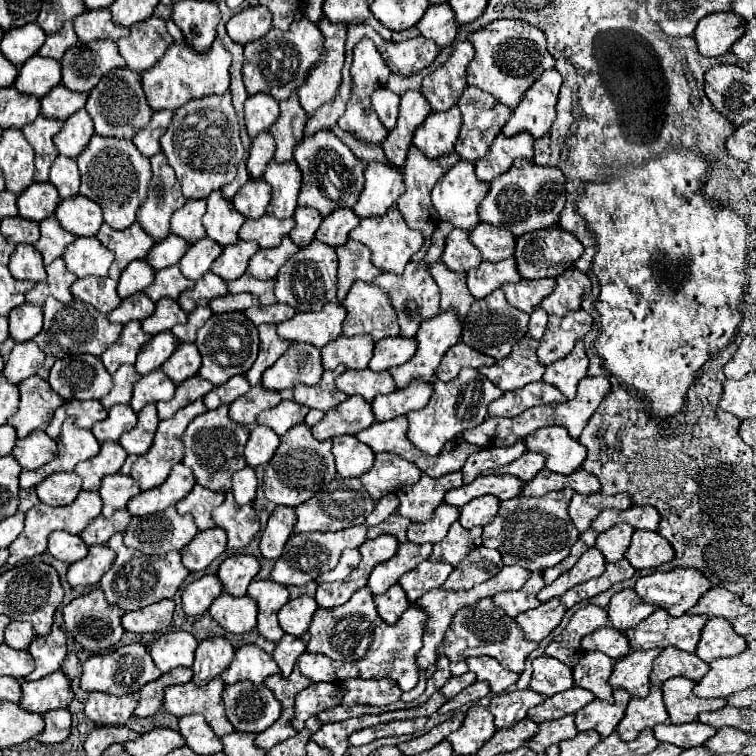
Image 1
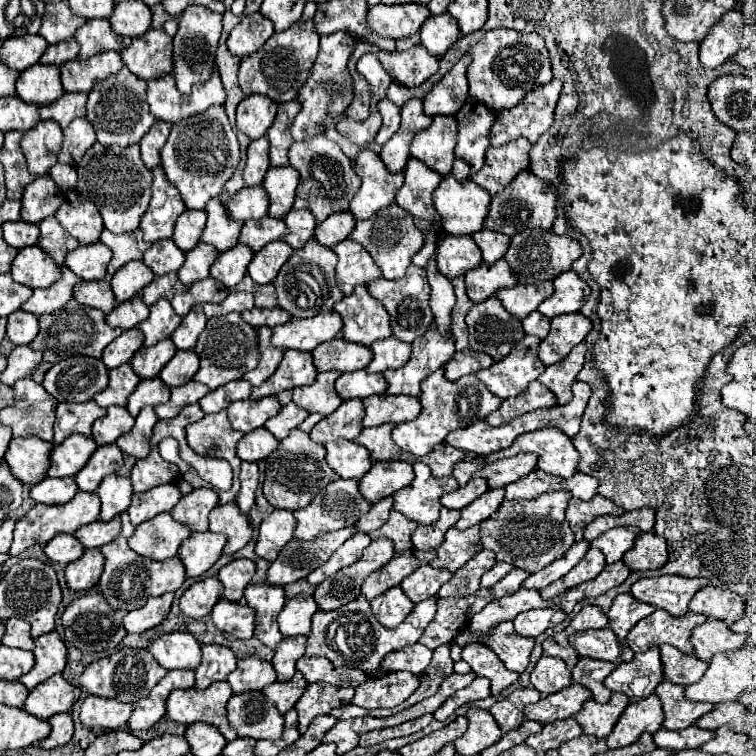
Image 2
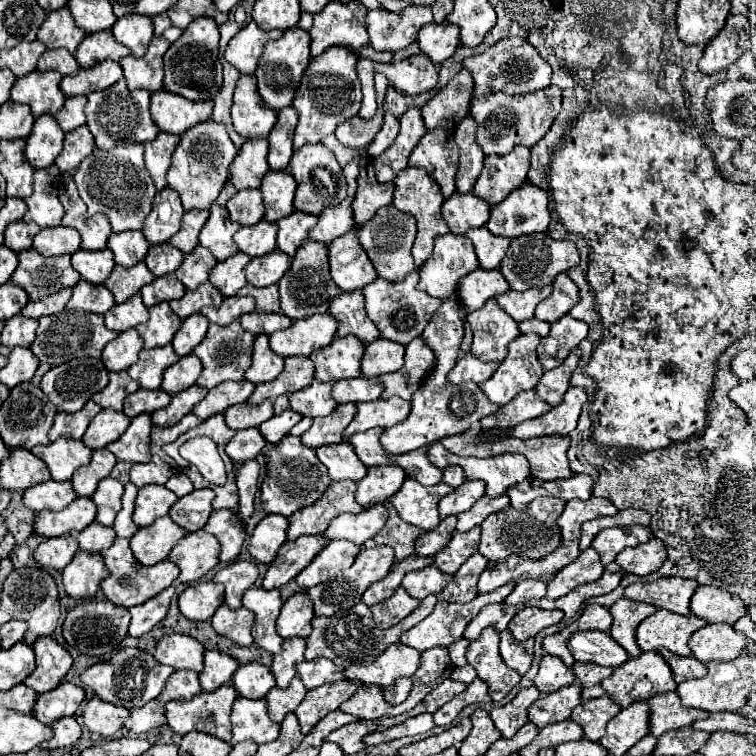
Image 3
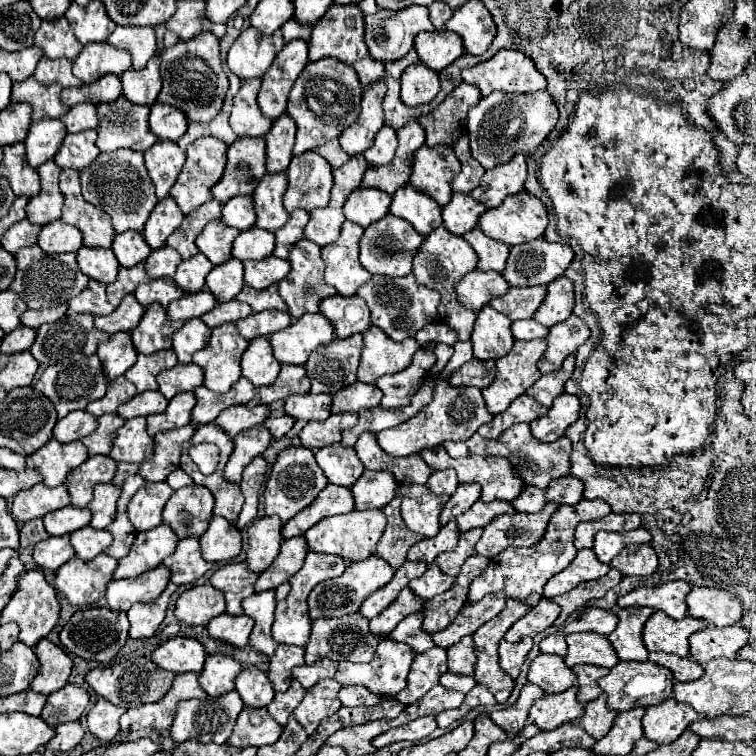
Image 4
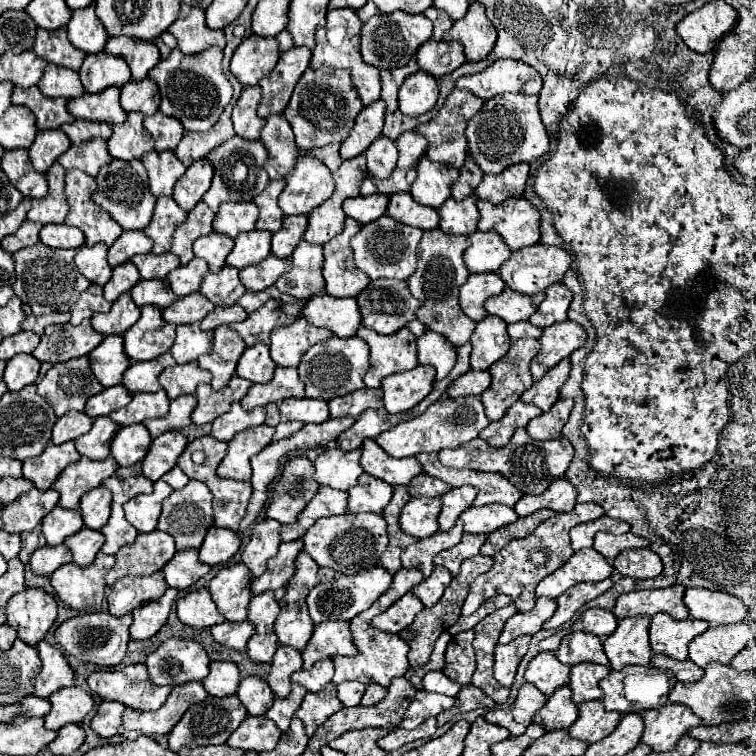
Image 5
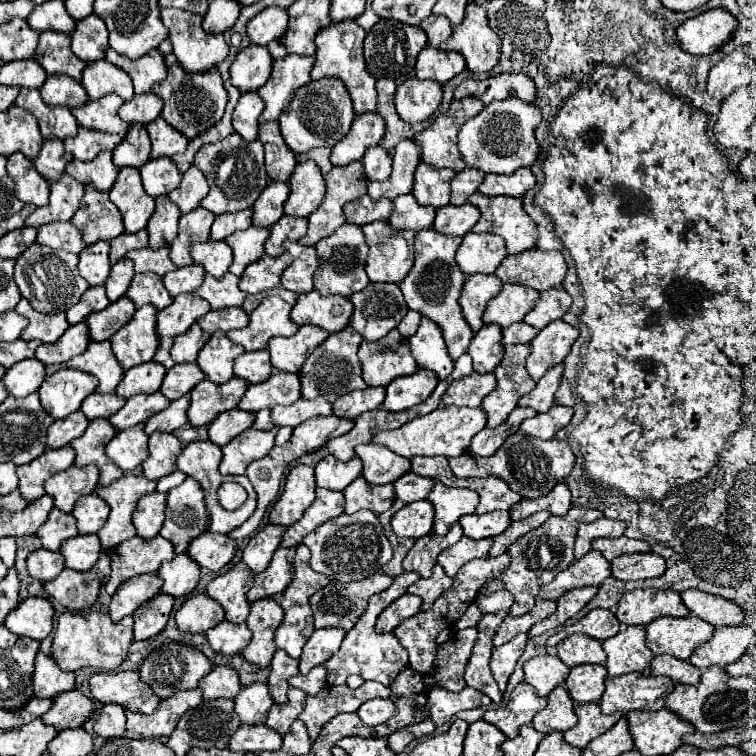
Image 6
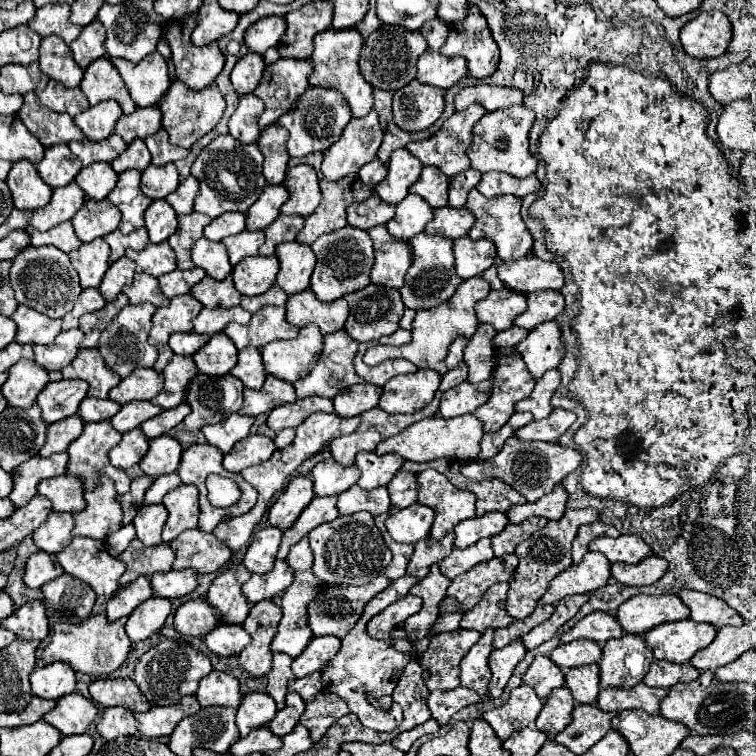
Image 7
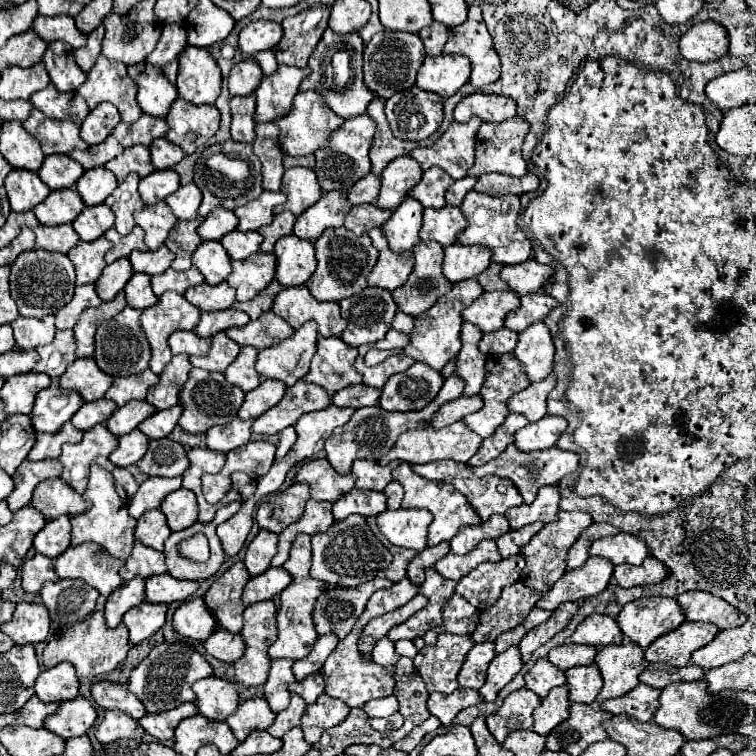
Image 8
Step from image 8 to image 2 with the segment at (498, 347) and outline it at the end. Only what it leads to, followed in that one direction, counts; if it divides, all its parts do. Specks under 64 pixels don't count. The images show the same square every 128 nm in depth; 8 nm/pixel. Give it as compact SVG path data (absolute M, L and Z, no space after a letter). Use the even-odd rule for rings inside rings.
M534 310L532 314L528 314L528 316L522 320L522 324L524 324L526 334L534 334L534 336L538 336L538 338L546 338L548 328L550 328L550 320L548 320L546 316L542 316L538 310Z

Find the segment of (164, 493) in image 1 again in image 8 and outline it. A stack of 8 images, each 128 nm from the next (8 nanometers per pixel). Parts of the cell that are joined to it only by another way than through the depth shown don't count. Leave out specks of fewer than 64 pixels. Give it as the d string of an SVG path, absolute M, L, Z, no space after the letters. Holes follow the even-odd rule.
M148 510L138 518L134 538L140 540L144 546L150 546L154 550L164 550L164 540L168 536L170 530L166 526L166 518L162 510Z

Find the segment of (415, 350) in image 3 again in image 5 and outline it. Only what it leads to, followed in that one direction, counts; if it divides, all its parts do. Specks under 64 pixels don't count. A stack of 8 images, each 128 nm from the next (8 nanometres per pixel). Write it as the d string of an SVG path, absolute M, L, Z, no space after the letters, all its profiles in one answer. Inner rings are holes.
M418 364L408 372L398 372L382 380L380 388L384 392L384 408L390 414L408 412L422 398L428 396L434 382L434 368Z

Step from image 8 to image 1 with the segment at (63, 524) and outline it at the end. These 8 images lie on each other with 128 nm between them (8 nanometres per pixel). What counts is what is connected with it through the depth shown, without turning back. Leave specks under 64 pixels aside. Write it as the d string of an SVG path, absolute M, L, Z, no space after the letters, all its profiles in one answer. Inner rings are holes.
M80 492L76 496L76 500L68 506L48 506L48 504L36 504L34 508L30 508L26 512L26 522L24 522L24 530L20 532L20 536L8 546L8 552L10 552L10 558L8 558L8 564L18 564L26 558L34 558L38 554L44 554L46 552L46 544L48 544L48 536L54 532L54 530L66 530L70 534L80 534L86 524L90 520L94 520L102 510L102 500L98 496L98 492Z

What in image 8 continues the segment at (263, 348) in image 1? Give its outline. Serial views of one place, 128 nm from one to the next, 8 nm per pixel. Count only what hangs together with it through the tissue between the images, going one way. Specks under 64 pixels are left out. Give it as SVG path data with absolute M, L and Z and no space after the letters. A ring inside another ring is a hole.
M250 346L242 348L238 358L224 372L228 382L240 386L244 392L250 392L252 388L256 388L260 384L260 374L254 368L256 356L258 356L258 352L254 348L250 348Z

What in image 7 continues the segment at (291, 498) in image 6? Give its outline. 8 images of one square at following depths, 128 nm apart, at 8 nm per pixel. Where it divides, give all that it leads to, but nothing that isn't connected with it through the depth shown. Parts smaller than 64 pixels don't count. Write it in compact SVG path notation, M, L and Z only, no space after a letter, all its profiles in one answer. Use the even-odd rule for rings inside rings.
M296 476L272 504L268 512L268 524L280 530L288 530L296 522L300 512L312 502L314 498L312 486L314 486L312 478Z

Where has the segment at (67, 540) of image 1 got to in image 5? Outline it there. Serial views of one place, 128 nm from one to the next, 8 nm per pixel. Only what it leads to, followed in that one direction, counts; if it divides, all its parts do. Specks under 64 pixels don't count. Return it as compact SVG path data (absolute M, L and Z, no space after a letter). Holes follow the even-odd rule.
M58 544L58 546L42 546L42 548L38 548L32 554L30 564L32 564L32 570L36 574L50 576L54 570L58 570L62 564L66 564L70 560L72 560L72 552L68 552L68 548L64 544Z

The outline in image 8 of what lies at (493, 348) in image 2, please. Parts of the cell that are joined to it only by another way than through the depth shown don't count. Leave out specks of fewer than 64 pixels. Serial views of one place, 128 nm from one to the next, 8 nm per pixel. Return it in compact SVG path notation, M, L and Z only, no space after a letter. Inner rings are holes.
M468 322L462 326L462 348L458 352L456 372L466 380L464 396L478 394L486 378L486 356L476 346L480 338L482 338L482 330L478 326Z

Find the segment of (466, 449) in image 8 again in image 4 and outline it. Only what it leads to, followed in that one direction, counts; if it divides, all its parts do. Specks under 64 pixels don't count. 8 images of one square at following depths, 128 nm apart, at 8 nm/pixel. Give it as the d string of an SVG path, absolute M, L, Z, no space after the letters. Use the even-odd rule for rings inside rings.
M436 378L434 380L434 398L428 406L424 406L422 410L418 410L418 414L414 418L410 418L408 422L394 426L390 430L378 432L378 444L380 448L390 454L390 456L408 456L408 454L416 454L424 448L434 448L440 446L446 440L464 440L470 438L472 432L476 432L482 424L492 422L494 414L488 412L482 392L478 388L472 386L462 386L462 388L454 388L448 384L446 378Z

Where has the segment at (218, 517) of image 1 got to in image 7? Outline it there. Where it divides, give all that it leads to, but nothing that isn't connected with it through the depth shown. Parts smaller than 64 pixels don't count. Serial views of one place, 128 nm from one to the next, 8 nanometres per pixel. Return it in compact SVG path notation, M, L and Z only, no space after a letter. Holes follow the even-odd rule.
M198 528L184 530L170 546L176 552L172 568L194 568L198 574L218 572L232 556L232 550L224 542Z

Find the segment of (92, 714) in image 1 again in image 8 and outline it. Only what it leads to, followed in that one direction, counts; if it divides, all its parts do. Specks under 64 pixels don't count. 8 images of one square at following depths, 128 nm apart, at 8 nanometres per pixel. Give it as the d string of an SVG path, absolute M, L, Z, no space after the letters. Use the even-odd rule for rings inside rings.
M108 710L104 720L98 724L94 736L102 744L108 744L118 738L142 738L144 728L134 718L124 714L122 710Z

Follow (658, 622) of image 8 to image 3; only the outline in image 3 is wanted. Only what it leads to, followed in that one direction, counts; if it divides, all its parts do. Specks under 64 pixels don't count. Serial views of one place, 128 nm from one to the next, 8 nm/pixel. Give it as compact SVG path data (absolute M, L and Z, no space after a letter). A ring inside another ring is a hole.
M678 576L658 578L654 582L636 582L624 590L624 596L638 602L648 602L656 608L666 608L674 614L690 614L690 598L696 592L698 582Z

